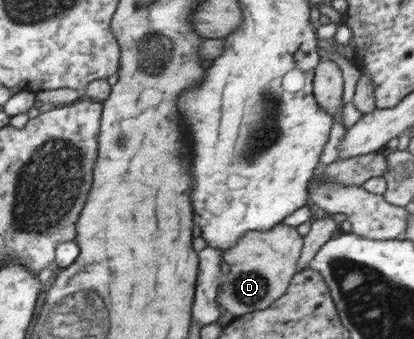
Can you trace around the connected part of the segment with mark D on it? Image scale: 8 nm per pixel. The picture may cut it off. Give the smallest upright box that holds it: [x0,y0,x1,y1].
[217,224,302,318]

